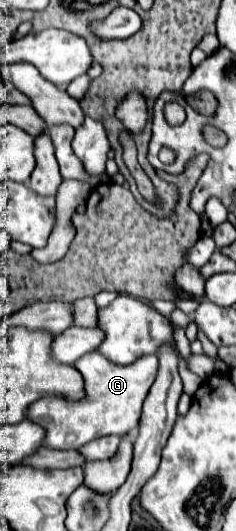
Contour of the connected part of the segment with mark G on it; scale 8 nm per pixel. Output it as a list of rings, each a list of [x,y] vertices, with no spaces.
[[[92,351],[76,361],[76,369],[82,373],[84,383],[86,383],[88,397],[84,401],[66,401],[60,397],[56,397],[56,399],[44,397],[28,407],[26,417],[46,429],[46,439],[44,439],[46,447],[50,447],[50,449],[80,449],[82,445],[86,445],[92,439],[98,439],[104,435],[128,435],[132,429],[138,427],[142,403],[144,403],[144,399],[156,379],[156,373],[158,373],[158,357],[156,355],[138,357],[138,361],[130,363],[130,365],[114,365],[112,361],[106,361],[106,357],[102,357],[102,353]]]

